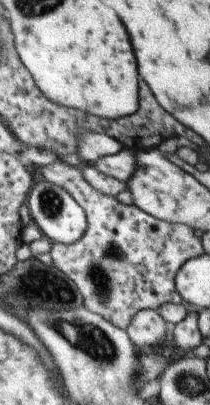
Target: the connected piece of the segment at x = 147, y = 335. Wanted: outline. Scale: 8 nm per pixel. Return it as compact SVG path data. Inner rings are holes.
M146 309L134 315L134 318L132 318L125 331L139 351L145 350L146 348L154 348L156 350L156 348L166 346L169 328L167 322L160 316L157 309Z

